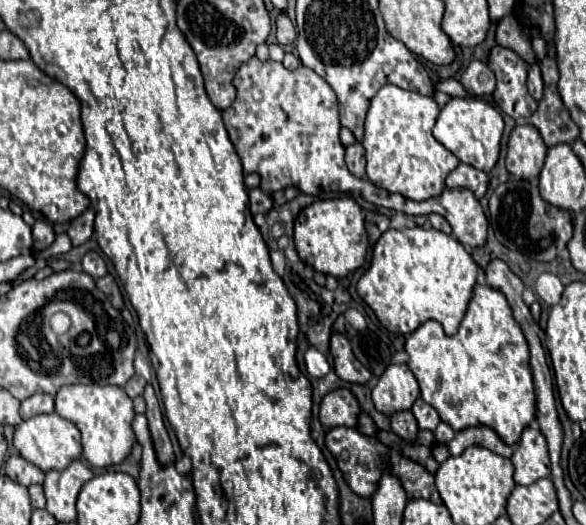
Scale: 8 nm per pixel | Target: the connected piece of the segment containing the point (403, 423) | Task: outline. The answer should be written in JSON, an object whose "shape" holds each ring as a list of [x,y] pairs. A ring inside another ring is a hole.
{"shape":[[[404,410],[404,412],[396,412],[390,416],[390,426],[392,426],[392,432],[396,432],[402,440],[408,440],[412,442],[416,438],[416,432],[418,432],[418,424],[414,420],[414,414],[410,410]]]}

